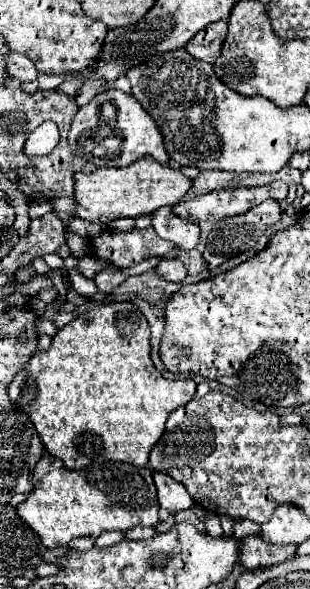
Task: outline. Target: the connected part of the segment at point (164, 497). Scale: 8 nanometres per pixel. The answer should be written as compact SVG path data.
M157 471L153 473L153 479L155 479L155 485L157 485L159 505L163 509L167 509L169 513L179 513L183 509L193 507L191 495L187 493L187 489L179 481L171 479L165 473L157 473Z

